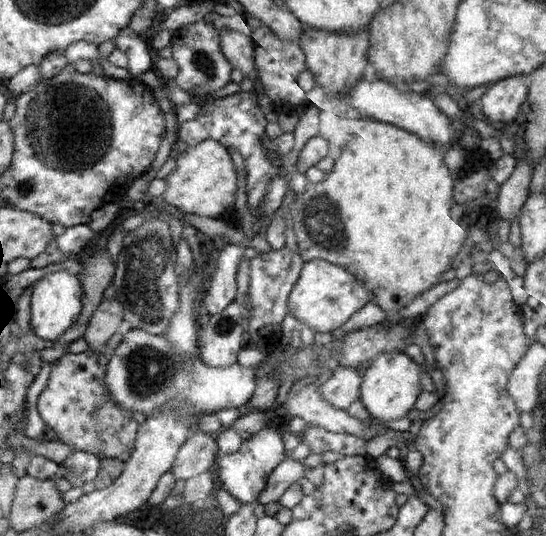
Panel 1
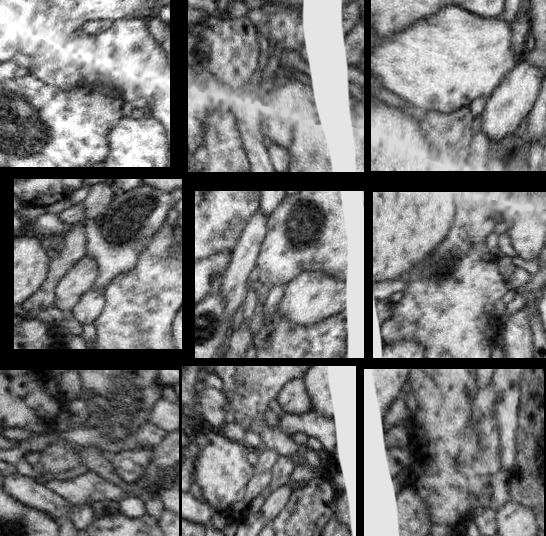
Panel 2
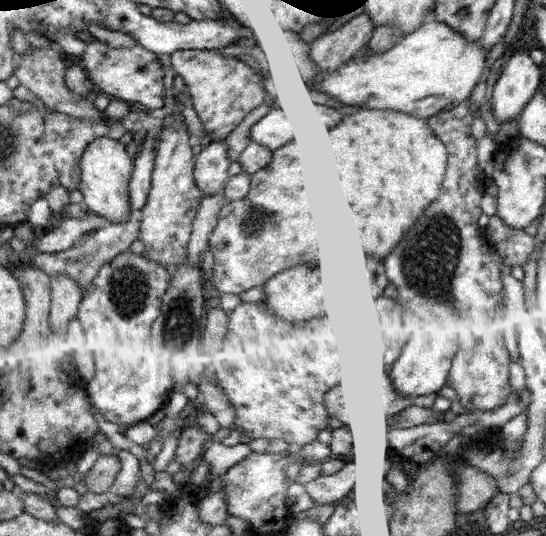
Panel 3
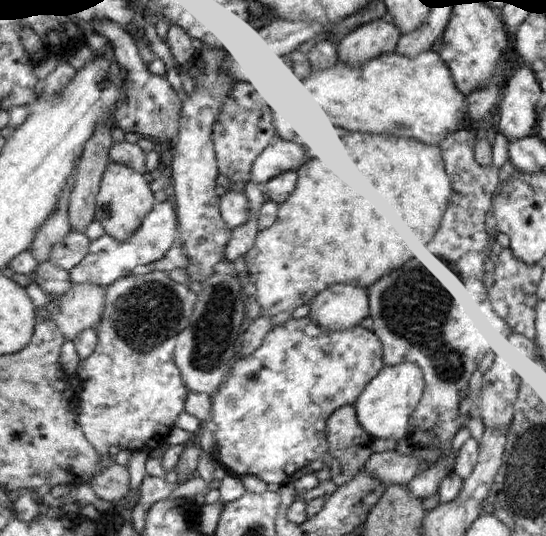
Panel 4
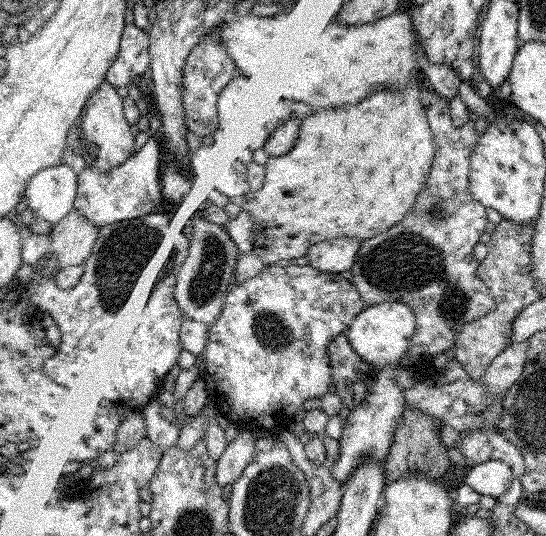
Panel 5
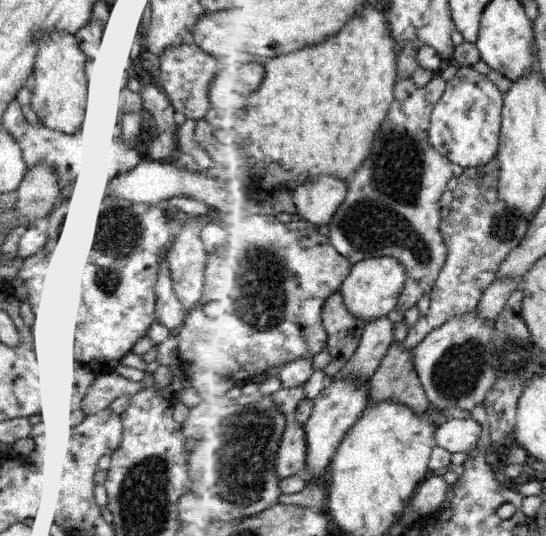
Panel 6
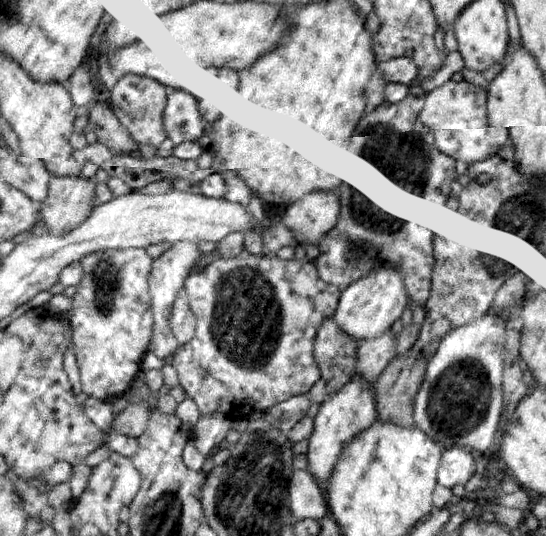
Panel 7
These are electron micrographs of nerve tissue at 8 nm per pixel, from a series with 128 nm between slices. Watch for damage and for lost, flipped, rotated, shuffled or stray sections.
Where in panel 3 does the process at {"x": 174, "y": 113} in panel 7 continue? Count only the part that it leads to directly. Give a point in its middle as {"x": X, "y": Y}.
{"x": 278, "y": 128}

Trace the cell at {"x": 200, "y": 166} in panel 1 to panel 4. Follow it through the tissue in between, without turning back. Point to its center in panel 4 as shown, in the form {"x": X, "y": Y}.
{"x": 123, "y": 200}

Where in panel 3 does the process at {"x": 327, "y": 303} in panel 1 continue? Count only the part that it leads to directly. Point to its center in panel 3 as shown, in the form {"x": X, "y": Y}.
{"x": 300, "y": 293}

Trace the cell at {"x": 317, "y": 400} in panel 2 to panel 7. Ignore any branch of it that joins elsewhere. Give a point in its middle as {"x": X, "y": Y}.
{"x": 367, "y": 309}

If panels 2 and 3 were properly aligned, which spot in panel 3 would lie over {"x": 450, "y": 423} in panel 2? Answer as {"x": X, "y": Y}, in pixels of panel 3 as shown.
{"x": 488, "y": 408}

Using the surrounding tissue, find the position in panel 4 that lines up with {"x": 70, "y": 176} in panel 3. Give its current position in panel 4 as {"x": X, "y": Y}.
{"x": 97, "y": 213}

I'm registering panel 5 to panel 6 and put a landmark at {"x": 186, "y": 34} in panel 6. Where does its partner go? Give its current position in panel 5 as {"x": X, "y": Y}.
{"x": 183, "y": 44}

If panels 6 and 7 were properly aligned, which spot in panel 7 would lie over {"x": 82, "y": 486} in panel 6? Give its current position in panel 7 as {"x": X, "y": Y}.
{"x": 104, "y": 528}

